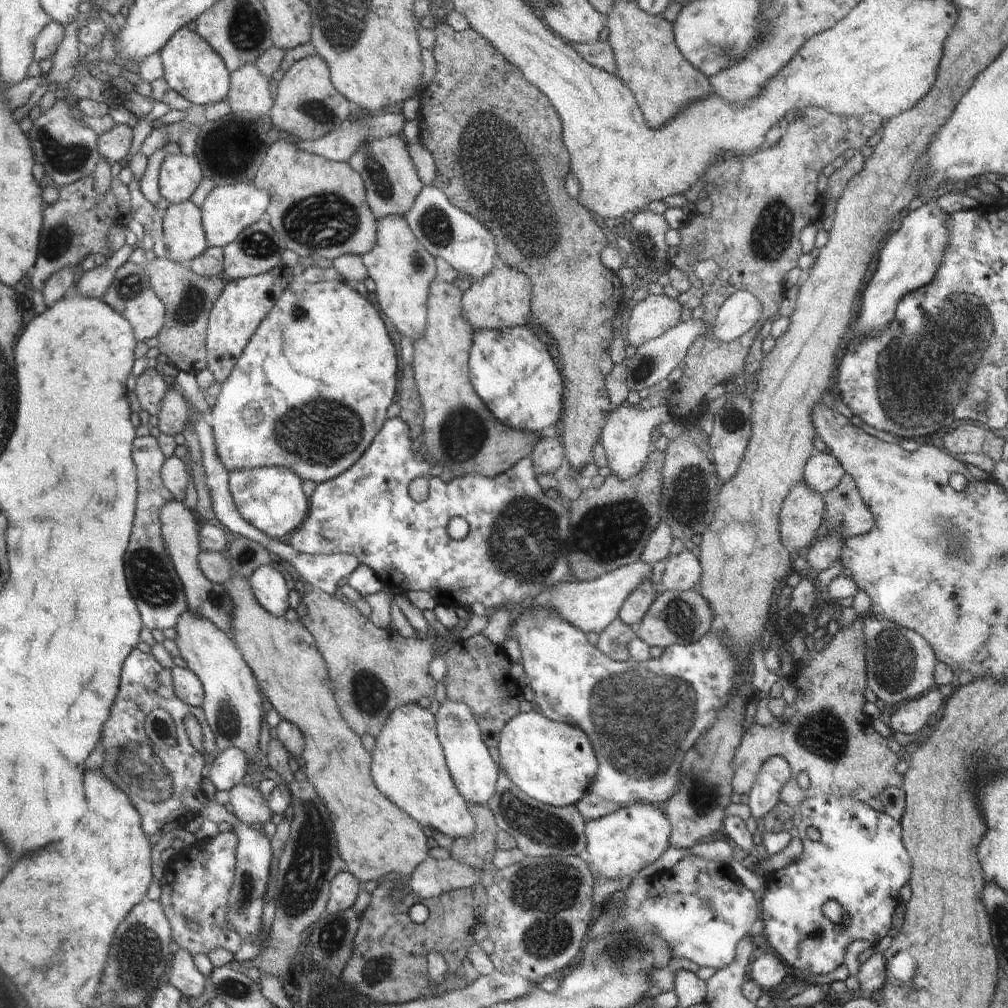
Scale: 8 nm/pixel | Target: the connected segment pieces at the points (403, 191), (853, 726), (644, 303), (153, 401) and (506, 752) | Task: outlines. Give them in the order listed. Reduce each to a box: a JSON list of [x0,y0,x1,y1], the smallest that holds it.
[[349,136,424,220],[734,616,904,827],[625,294,682,347],[133,364,168,416],[500,709,598,807]]

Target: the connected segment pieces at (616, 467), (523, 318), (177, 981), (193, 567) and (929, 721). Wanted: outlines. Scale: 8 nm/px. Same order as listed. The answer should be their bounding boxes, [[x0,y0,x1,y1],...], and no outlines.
[[601,403,656,478],[462,263,530,330],[169,949,206,998],[161,499,234,634],[888,690,946,734]]

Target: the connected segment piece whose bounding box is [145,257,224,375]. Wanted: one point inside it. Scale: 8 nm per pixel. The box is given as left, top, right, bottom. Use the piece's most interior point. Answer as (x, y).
(189, 297)

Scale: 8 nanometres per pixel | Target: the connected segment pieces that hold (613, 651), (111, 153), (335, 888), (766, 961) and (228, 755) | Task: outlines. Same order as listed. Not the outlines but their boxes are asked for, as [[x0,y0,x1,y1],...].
[[596,617,635,661],[100,124,133,164],[325,872,360,914],[748,949,787,992],[208,747,246,791]]

